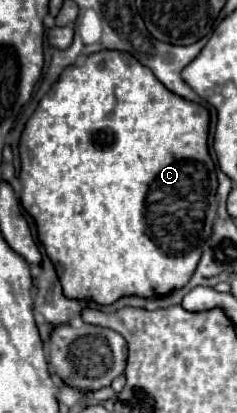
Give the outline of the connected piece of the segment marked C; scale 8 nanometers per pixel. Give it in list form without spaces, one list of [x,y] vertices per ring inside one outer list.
[[[101,50],[87,56],[83,66],[67,66],[57,80],[57,84],[45,94],[45,98],[35,108],[33,116],[27,120],[19,154],[21,154],[21,174],[23,184],[21,204],[31,214],[37,224],[37,236],[45,246],[49,260],[55,266],[57,278],[61,282],[63,294],[69,300],[91,300],[101,306],[109,306],[123,296],[165,296],[183,288],[193,276],[205,240],[211,236],[215,220],[215,192],[217,192],[217,174],[213,160],[207,150],[207,132],[209,132],[209,112],[193,102],[183,100],[181,96],[169,92],[145,66],[141,66],[131,54],[117,50]]]

